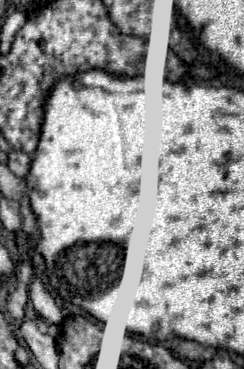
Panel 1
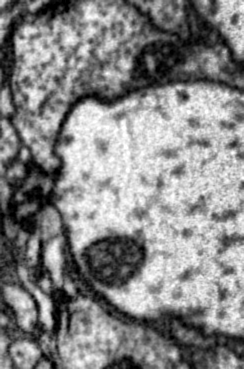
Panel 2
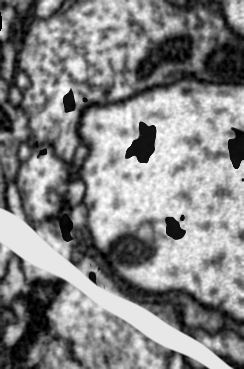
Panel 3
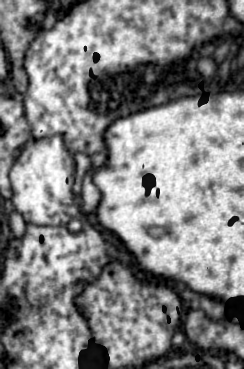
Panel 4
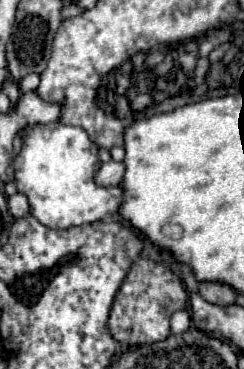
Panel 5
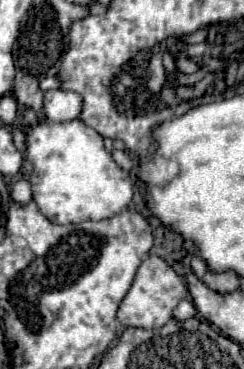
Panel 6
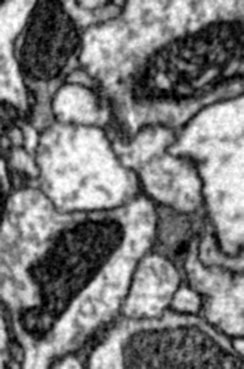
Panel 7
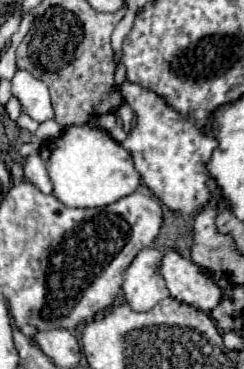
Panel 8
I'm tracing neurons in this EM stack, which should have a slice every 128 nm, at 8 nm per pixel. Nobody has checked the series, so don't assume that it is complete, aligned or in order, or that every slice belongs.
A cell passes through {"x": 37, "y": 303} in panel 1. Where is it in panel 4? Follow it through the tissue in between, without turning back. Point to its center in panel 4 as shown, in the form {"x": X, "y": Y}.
{"x": 91, "y": 194}

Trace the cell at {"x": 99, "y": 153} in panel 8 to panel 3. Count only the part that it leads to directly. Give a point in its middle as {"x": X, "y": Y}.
{"x": 43, "y": 182}

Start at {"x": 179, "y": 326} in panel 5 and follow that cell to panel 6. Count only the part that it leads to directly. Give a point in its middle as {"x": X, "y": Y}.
{"x": 185, "y": 309}

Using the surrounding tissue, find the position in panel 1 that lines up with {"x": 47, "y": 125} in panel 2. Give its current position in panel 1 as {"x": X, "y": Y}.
{"x": 40, "y": 124}

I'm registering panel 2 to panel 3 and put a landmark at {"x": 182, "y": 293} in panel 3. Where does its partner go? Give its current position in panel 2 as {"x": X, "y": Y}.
{"x": 178, "y": 300}

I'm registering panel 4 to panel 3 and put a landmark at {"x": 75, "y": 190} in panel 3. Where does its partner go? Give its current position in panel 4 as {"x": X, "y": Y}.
{"x": 71, "y": 198}

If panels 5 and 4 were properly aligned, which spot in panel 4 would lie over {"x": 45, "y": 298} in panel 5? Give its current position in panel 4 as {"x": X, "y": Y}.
{"x": 45, "y": 298}

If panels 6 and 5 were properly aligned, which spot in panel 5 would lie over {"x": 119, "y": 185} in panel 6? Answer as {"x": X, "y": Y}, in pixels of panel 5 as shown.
{"x": 119, "y": 185}

